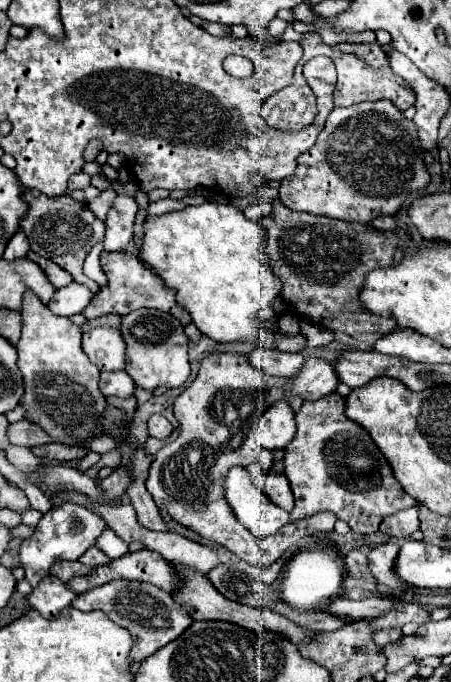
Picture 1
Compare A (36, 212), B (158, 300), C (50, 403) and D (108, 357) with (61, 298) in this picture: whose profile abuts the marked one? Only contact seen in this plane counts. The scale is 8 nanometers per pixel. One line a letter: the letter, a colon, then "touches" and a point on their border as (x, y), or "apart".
A: touches (84, 285)
B: touches (87, 303)
C: touches (55, 313)
D: apart

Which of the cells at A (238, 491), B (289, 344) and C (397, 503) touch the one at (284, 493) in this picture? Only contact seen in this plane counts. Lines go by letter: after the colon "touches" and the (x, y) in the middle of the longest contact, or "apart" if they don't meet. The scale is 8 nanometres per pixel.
A: touches (274, 502)
B: apart
C: touches (289, 485)

